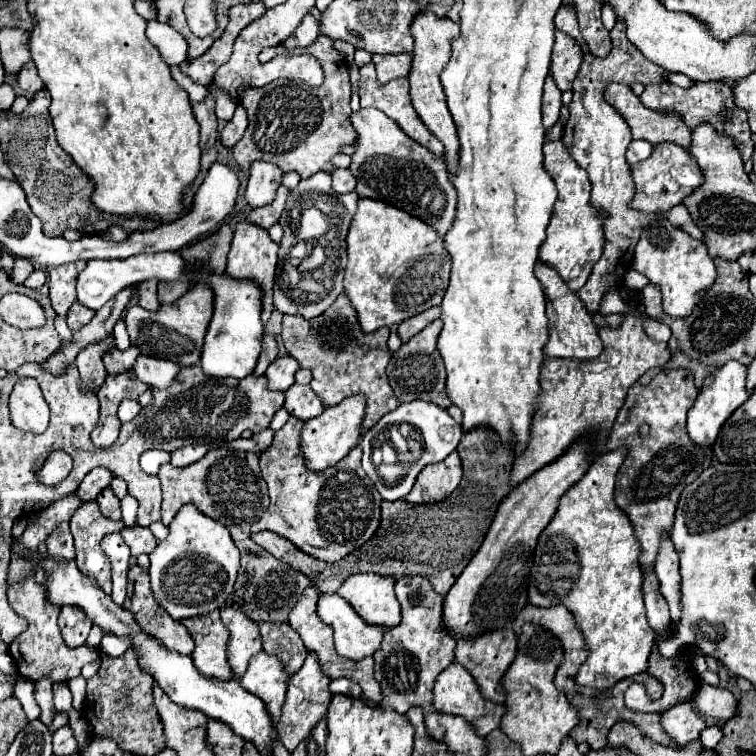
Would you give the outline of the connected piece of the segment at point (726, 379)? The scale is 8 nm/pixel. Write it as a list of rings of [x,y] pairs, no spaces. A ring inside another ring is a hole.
[[[730,360],[722,368],[718,368],[710,376],[706,376],[706,380],[704,380],[704,384],[702,384],[702,388],[698,392],[696,402],[690,408],[690,412],[688,412],[688,436],[696,444],[704,444],[704,448],[712,446],[714,440],[716,440],[716,436],[718,436],[718,432],[720,432],[720,426],[724,424],[724,420],[738,406],[742,406],[746,402],[746,398],[748,398],[748,392],[746,392],[746,374],[748,374],[746,366],[742,366],[736,360]]]

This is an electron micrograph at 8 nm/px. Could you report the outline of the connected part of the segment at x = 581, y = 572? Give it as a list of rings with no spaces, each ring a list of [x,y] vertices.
[[[626,448],[598,454],[590,470],[584,474],[584,478],[576,482],[562,496],[556,516],[538,538],[538,546],[534,552],[536,558],[528,588],[528,598],[534,606],[564,604],[566,608],[572,610],[576,624],[590,648],[590,656],[586,658],[586,664],[582,664],[582,668],[578,670],[576,680],[582,686],[592,686],[598,690],[612,688],[618,680],[644,672],[648,668],[648,656],[656,640],[654,630],[648,626],[644,608],[644,592],[642,592],[644,576],[638,562],[642,546],[634,536],[634,526],[630,518],[614,502],[614,480],[626,454],[628,454]]]

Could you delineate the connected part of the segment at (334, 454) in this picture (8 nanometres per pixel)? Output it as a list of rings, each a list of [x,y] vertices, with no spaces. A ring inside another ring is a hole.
[[[362,394],[344,398],[336,406],[328,406],[320,416],[306,420],[302,428],[302,452],[306,458],[306,466],[314,472],[326,470],[338,464],[352,448],[356,448],[362,440],[362,418],[366,410],[366,398]]]

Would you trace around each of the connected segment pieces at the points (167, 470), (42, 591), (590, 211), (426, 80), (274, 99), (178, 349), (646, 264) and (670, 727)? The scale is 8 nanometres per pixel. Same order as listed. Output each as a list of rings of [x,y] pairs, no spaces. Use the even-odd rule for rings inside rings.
[[[210,450],[202,460],[176,468],[172,464],[164,464],[158,472],[162,482],[162,524],[168,526],[176,512],[186,506],[194,504],[202,514],[220,520],[232,534],[232,540],[246,540],[250,538],[250,526],[260,520],[270,504],[268,486],[258,468],[258,454],[256,452],[242,452],[242,450]]]
[[[34,578],[26,580],[22,584],[14,584],[14,588],[8,588],[8,602],[14,610],[22,610],[22,618],[28,620],[28,628],[20,640],[20,664],[26,664],[26,678],[32,682],[38,682],[42,678],[50,678],[52,682],[70,682],[72,678],[80,676],[82,666],[90,662],[98,662],[98,648],[68,648],[66,642],[60,636],[58,628],[58,614],[60,606],[52,604],[46,598],[46,588],[36,584]],[[26,644],[26,650],[24,646]]]
[[[562,140],[558,142],[546,142],[544,144],[544,168],[554,180],[558,188],[558,200],[552,214],[552,220],[546,228],[546,240],[540,246],[540,260],[554,266],[558,274],[566,280],[570,290],[580,290],[590,272],[592,266],[600,260],[604,250],[604,212],[596,210],[588,200],[588,176],[586,172],[572,160],[570,150]]]
[[[424,12],[422,16],[418,16],[418,20],[414,20],[412,24],[412,36],[414,36],[414,60],[412,60],[412,70],[410,70],[410,98],[412,98],[412,106],[418,112],[420,120],[426,124],[426,128],[444,144],[444,162],[448,166],[450,176],[454,176],[458,172],[458,150],[460,150],[460,142],[456,136],[456,126],[452,122],[450,110],[446,106],[446,96],[444,96],[444,88],[440,84],[440,72],[446,68],[450,56],[452,56],[452,42],[458,34],[460,34],[460,26],[456,22],[452,22],[450,18],[438,18],[432,12]]]
[[[318,36],[318,40],[305,48],[296,48],[291,54],[310,53],[324,70],[324,84],[312,88],[308,84],[296,84],[290,80],[274,80],[262,88],[250,88],[242,96],[242,106],[248,112],[248,128],[234,144],[232,154],[242,170],[248,170],[252,162],[264,160],[278,164],[284,172],[296,170],[300,178],[310,178],[316,172],[334,172],[332,158],[340,154],[342,146],[350,146],[356,140],[356,132],[348,122],[350,116],[350,78],[346,58],[332,46],[328,36]]]
[[[196,282],[182,298],[178,298],[172,304],[160,304],[156,312],[144,310],[138,304],[128,306],[124,322],[130,334],[132,346],[140,348],[140,354],[144,356],[170,360],[170,362],[176,362],[178,366],[198,364],[206,328],[212,318],[212,300],[214,300],[214,294],[210,286],[204,282]]]
[[[658,220],[656,226],[646,226],[634,250],[632,268],[644,274],[650,282],[662,290],[664,310],[670,316],[688,316],[698,302],[698,294],[710,288],[716,280],[716,266],[708,256],[706,244],[692,238],[684,230],[670,224],[670,220]]]
[[[684,702],[662,714],[662,726],[680,746],[684,746],[696,740],[700,730],[706,728],[706,720],[696,712],[692,702]]]

